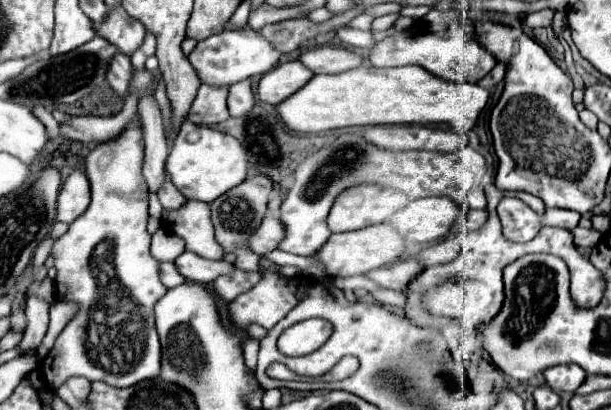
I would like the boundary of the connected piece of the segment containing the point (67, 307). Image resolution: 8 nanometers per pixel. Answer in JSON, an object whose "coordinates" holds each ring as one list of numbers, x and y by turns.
{"coordinates":[[55,301,51,303,51,321,49,321,49,329,47,329,47,335,45,339,41,341,41,345,37,347,37,353,39,357,43,359,49,349,53,347,57,335,65,329,65,325,75,317,77,313,77,303,75,301]]}

